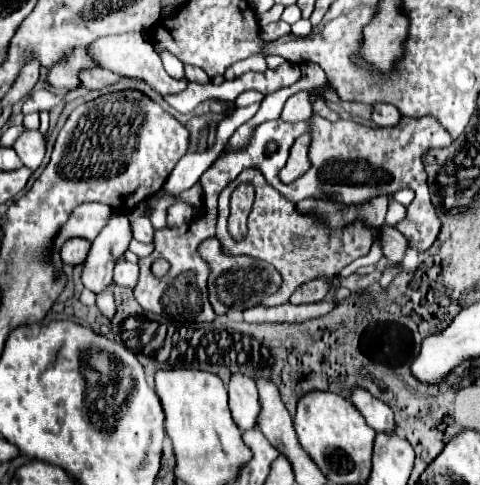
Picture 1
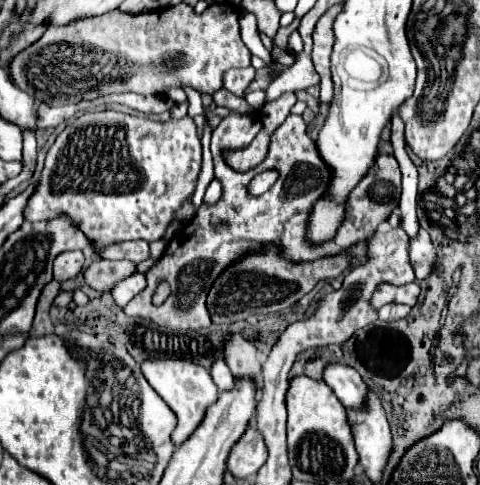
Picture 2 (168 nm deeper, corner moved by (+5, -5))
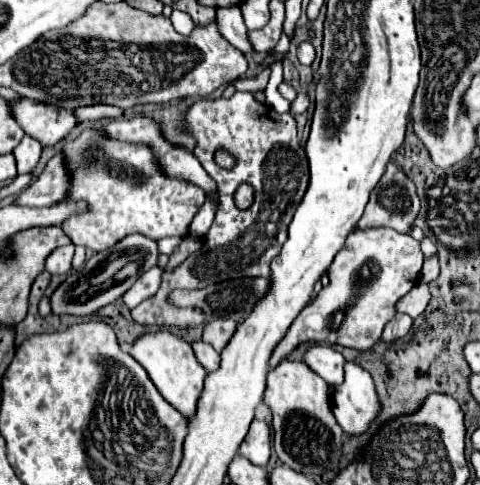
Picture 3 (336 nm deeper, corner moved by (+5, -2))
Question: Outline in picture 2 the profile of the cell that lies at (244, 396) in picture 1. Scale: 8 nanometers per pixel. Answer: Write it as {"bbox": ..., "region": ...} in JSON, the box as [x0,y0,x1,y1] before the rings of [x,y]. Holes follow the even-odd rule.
{"bbox":[211,358,235,390],"region":[[[219,358],[211,364],[211,378],[213,378],[213,382],[217,384],[219,390],[229,390],[229,388],[233,388],[233,384],[235,384],[235,378],[233,378],[233,374],[229,372],[227,364],[225,364],[223,360],[219,360]]]}

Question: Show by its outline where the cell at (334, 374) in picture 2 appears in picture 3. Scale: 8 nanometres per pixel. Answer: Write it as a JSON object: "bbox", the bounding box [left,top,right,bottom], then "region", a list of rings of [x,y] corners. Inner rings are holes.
{"bbox":[305,345,345,389],"region":[[[313,345],[305,353],[305,363],[327,381],[327,385],[333,389],[343,383],[343,369],[345,369],[345,357],[331,349],[331,347],[321,347]]]}

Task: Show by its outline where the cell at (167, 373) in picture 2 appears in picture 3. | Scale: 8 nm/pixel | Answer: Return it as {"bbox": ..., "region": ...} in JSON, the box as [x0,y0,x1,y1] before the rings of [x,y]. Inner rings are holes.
{"bbox":[131,331,207,419],"region":[[[169,331],[147,333],[135,341],[135,345],[131,347],[131,357],[135,357],[143,365],[149,379],[153,381],[153,385],[157,387],[157,391],[163,395],[163,399],[167,403],[171,403],[175,409],[179,409],[187,419],[191,419],[195,415],[207,371],[197,361],[191,345],[185,339],[175,337]]]}

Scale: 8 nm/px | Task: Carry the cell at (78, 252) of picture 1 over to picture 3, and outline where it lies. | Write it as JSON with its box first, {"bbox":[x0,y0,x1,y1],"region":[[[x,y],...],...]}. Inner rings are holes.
{"bbox":[45,245,75,275],"region":[[[67,245],[67,247],[55,249],[55,251],[49,255],[49,261],[45,263],[45,269],[47,269],[51,275],[67,275],[69,269],[71,269],[73,251],[75,251],[75,245]]]}

